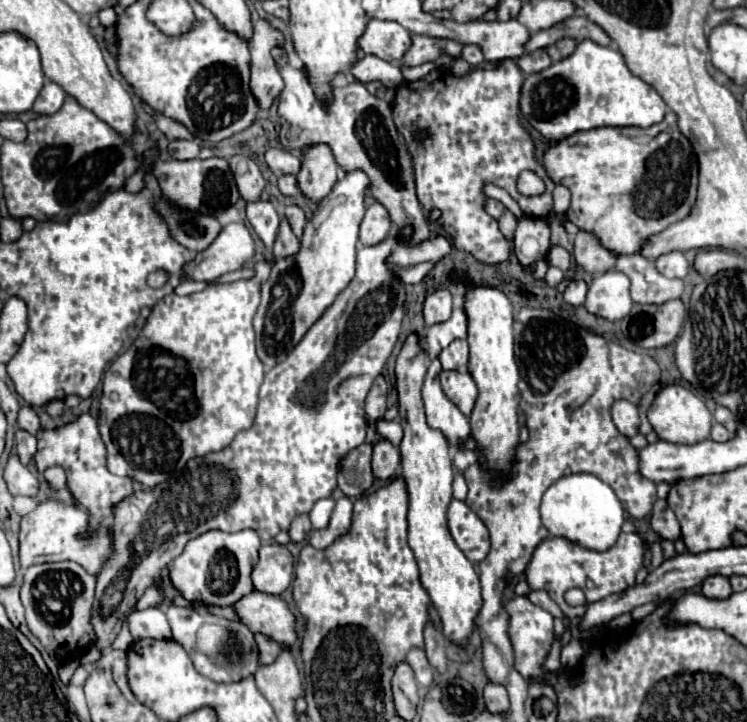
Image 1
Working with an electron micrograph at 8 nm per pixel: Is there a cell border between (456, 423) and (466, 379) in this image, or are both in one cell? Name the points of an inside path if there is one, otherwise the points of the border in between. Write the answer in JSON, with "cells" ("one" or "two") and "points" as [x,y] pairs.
{"cells":"two","points":[[443,371],[439,379],[444,394],[450,402],[453,402],[458,407],[458,410],[464,416],[469,417]]}

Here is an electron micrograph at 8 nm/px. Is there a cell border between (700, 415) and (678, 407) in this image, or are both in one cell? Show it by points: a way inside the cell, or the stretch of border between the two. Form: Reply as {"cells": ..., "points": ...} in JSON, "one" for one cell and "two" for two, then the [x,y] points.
{"cells":"one","points":[[689,411]]}

